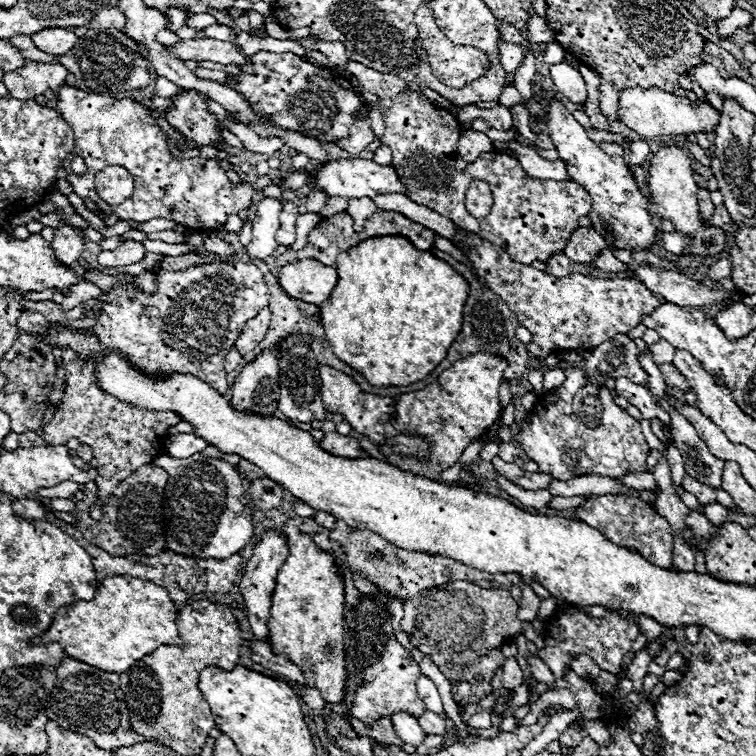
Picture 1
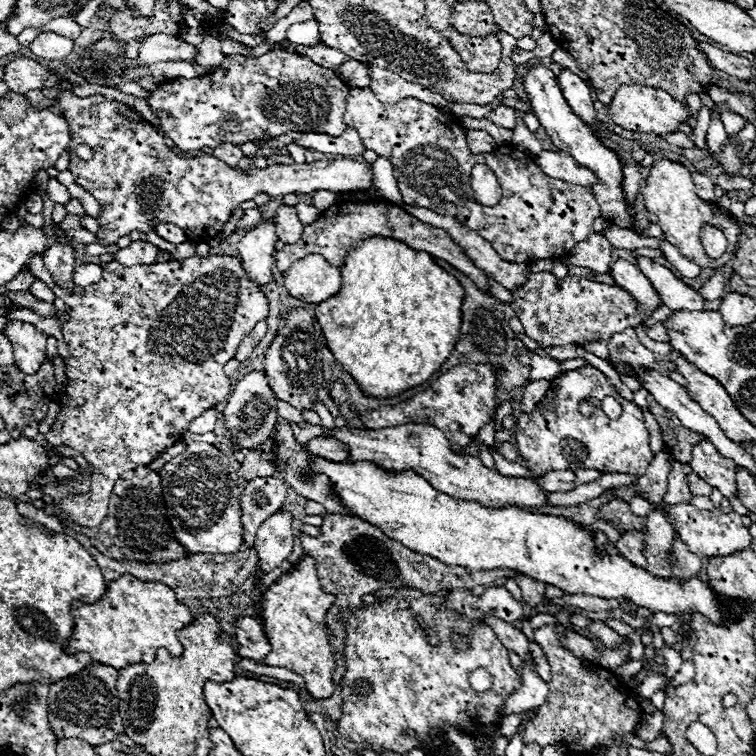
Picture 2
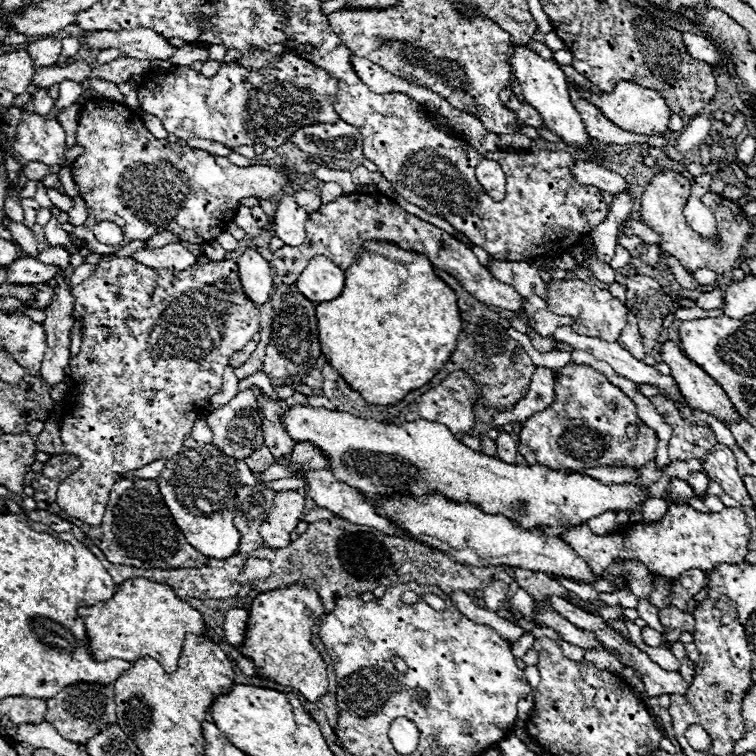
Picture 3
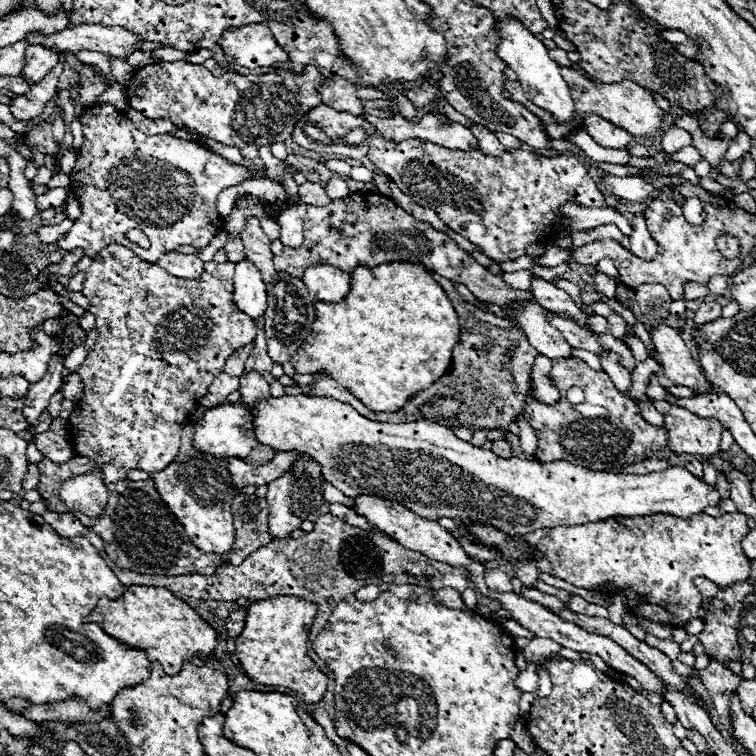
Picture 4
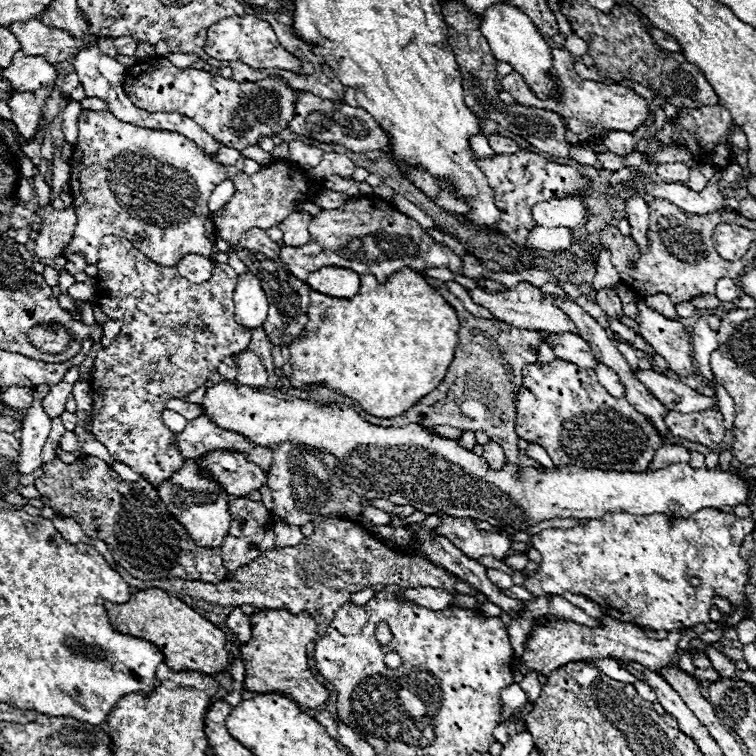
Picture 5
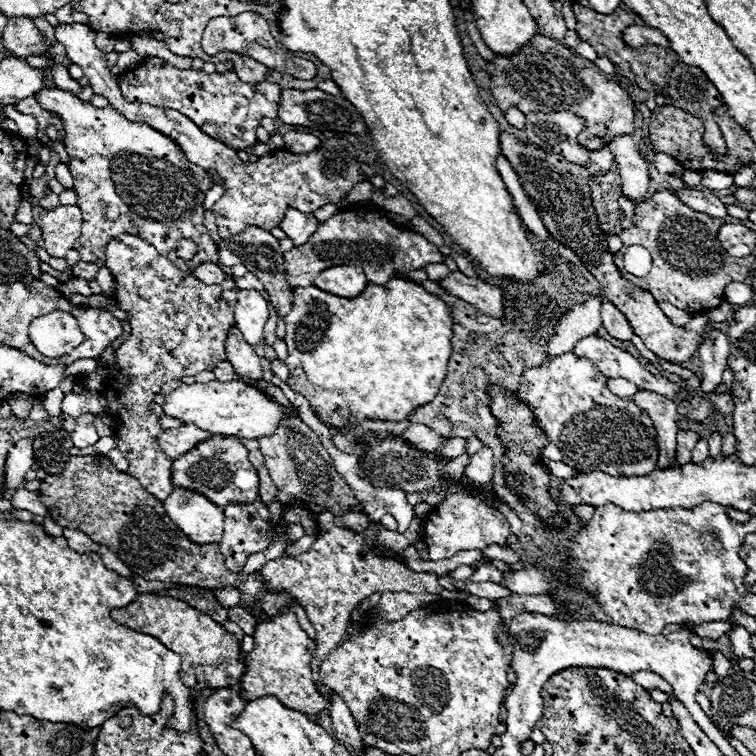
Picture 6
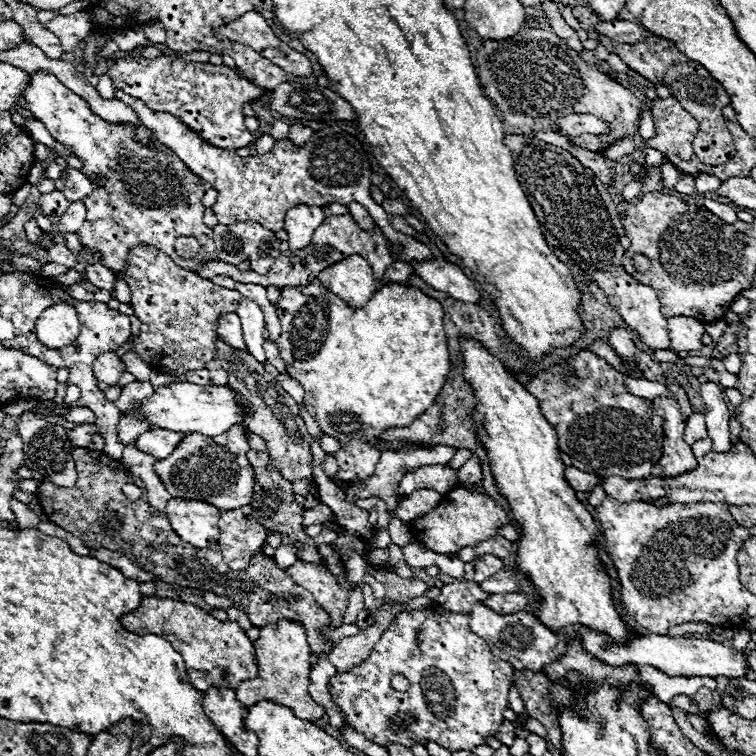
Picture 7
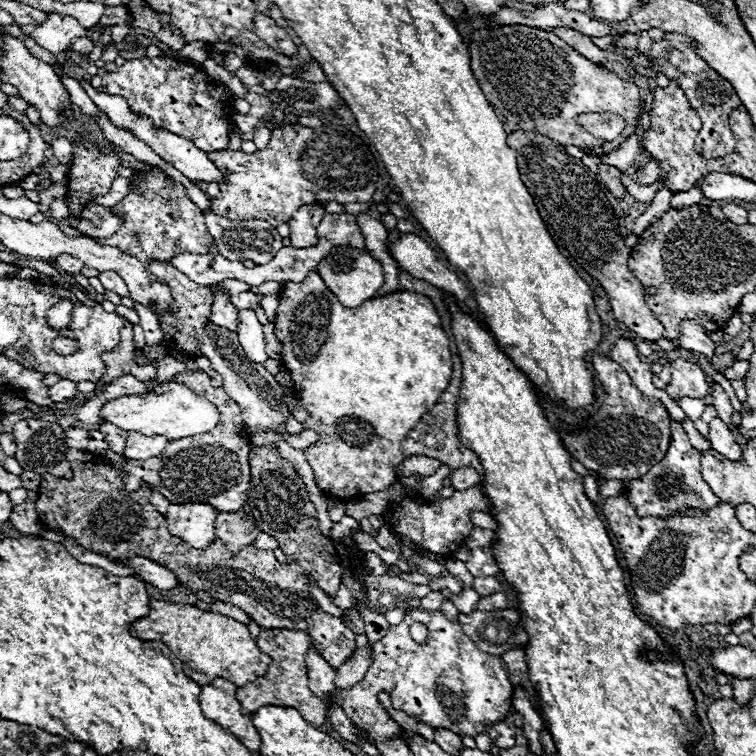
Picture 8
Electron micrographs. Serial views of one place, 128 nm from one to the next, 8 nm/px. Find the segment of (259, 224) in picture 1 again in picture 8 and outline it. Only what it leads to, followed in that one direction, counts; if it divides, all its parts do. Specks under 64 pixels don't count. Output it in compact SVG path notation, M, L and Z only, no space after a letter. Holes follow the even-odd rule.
M240 310L238 314L238 340L246 352L246 356L250 360L254 360L256 364L264 364L266 362L266 340L264 340L264 332L262 332L262 324L256 318L256 312L252 310Z

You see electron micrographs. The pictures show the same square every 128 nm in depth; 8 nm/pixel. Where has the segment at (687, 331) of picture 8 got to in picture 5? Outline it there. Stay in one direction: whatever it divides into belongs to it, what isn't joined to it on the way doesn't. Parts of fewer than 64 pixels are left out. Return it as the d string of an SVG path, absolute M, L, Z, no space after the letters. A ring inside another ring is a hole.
M666 294L648 296L648 298L644 298L644 302L646 302L650 308L656 308L660 314L664 314L664 316L668 316L668 318L672 318L672 320L680 318L680 316L676 314L676 308L674 308L674 304L670 302L670 298L668 298Z

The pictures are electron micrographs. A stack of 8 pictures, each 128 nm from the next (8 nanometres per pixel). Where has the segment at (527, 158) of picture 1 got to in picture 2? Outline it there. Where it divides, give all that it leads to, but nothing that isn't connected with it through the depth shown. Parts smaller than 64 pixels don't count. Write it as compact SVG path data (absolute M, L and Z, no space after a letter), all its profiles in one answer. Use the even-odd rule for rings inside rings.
M542 150L540 156L536 156L536 162L544 168L544 172L548 176L570 182L570 184L576 184L576 186L592 186L592 184L598 182L596 174L592 170L588 170L586 166L580 166L568 154Z

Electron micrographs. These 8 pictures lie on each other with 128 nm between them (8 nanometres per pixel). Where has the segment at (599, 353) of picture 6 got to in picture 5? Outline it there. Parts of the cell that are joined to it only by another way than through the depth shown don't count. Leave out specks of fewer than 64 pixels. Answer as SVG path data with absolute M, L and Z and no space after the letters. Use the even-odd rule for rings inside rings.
M560 332L560 334L542 334L542 338L548 338L548 342L554 346L556 358L574 362L580 368L596 370L600 360L594 356L594 352L590 350L588 342L582 336L572 332L566 332L566 334ZM636 368L636 370L632 370L632 374L658 400L664 400L664 404L668 404L668 408L672 408L676 412L698 412L698 410L704 410L704 408L710 408L712 404L716 404L716 396L712 396L712 398L704 396L704 394L688 388L680 380L672 380L660 372Z

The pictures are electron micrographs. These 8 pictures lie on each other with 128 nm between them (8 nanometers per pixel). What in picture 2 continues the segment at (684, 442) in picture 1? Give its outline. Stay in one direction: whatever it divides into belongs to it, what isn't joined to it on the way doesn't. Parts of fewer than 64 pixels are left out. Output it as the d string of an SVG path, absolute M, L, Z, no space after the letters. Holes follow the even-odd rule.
M708 440L704 444L696 446L696 452L692 454L692 470L708 480L708 484L716 486L726 498L738 496L736 488L736 462L732 458L724 458L714 444Z

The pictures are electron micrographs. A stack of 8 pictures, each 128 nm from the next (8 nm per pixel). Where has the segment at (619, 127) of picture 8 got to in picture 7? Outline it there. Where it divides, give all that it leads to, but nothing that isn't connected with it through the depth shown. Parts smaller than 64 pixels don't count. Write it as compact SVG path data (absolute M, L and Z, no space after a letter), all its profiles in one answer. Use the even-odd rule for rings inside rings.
M568 114L564 118L558 118L558 126L560 126L560 134L566 136L568 140L578 134L600 136L600 134L610 132L610 124L602 122L600 118L592 114Z

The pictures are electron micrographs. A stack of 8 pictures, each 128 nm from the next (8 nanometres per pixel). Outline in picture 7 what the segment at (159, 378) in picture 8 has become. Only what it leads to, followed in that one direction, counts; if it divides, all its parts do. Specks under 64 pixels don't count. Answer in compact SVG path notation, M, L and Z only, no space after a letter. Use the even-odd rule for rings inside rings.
M202 368L202 370L188 370L184 374L184 378L190 380L190 382L196 382L196 384L210 384L210 372L206 368Z

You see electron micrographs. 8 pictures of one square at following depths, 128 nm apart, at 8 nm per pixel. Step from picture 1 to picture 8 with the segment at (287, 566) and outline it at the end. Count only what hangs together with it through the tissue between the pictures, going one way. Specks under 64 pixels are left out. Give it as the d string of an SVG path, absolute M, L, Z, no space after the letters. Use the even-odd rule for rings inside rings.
M278 628L278 630L262 630L260 636L256 638L258 648L272 656L272 668L268 668L268 672L262 678L256 678L254 682L248 682L244 686L238 688L236 698L242 706L242 714L252 716L260 706L290 706L296 708L306 722L312 722L312 726L322 726L326 722L326 706L324 702L314 696L314 692L308 686L308 670L304 664L304 656L308 652L310 646L310 636L302 630L286 630L286 628Z

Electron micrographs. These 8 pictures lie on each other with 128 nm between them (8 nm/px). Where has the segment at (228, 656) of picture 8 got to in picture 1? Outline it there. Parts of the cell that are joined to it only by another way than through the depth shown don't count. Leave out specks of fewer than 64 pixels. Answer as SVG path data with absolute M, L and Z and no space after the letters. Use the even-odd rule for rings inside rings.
M124 574L102 580L90 602L76 602L60 608L54 616L52 628L36 642L56 642L70 658L106 672L122 674L142 656L154 652L160 644L182 646L182 638L176 630L176 616L178 608L170 600L166 588Z

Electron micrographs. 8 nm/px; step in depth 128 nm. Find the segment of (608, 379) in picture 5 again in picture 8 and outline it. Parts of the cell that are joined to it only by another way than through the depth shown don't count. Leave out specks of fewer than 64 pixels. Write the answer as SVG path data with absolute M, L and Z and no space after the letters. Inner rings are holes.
M684 398L684 400L680 400L678 404L682 406L682 410L686 412L686 416L688 416L692 422L698 420L698 418L702 416L704 408L706 408L706 404L704 404L702 400L696 400L696 398Z

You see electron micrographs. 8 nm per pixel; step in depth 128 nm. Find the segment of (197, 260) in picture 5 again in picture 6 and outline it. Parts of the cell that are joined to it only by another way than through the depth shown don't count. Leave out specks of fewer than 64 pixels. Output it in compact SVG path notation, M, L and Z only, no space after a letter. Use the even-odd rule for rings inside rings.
M210 262L198 266L192 274L194 274L200 282L204 282L204 284L220 284L220 282L226 278L224 270L220 270L216 264L210 264Z

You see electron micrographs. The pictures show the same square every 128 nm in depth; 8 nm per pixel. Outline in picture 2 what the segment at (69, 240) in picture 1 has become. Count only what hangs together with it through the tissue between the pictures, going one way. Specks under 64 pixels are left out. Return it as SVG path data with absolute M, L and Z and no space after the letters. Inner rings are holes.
M56 242L44 252L44 266L50 270L58 286L66 286L66 282L72 278L74 262L74 248L68 242Z

